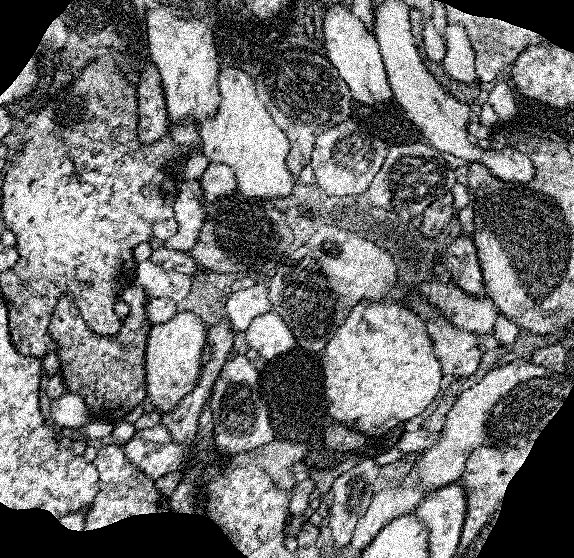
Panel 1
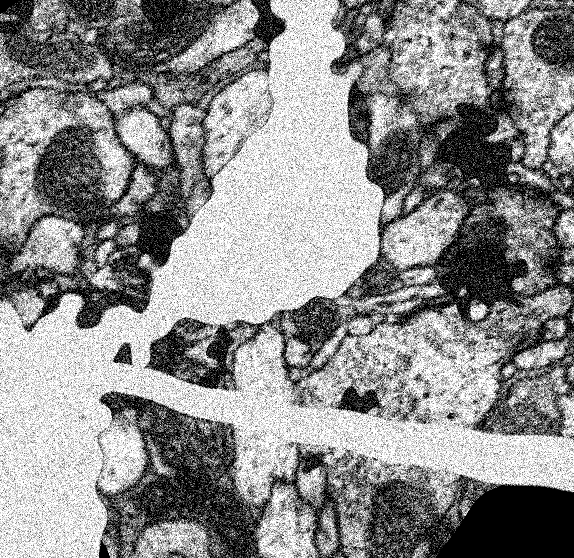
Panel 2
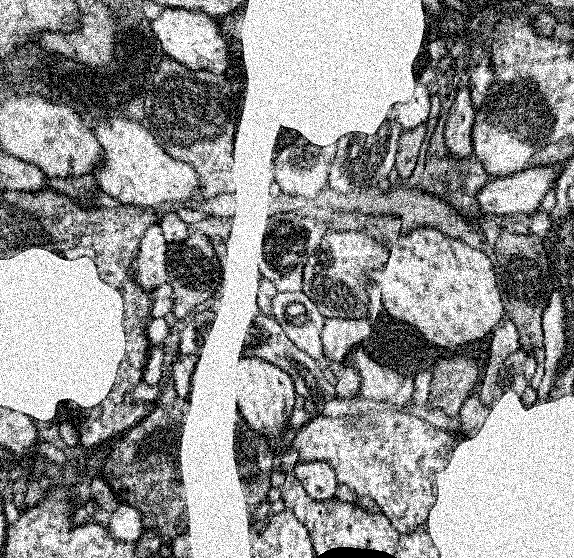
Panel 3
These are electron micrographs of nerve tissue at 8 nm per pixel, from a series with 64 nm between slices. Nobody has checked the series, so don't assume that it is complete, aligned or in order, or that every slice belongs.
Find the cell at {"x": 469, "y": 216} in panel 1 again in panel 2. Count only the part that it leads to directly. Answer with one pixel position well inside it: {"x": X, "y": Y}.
{"x": 109, "y": 229}

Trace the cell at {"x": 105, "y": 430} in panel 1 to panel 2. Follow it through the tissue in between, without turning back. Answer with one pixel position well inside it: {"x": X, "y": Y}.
{"x": 565, "y": 200}

